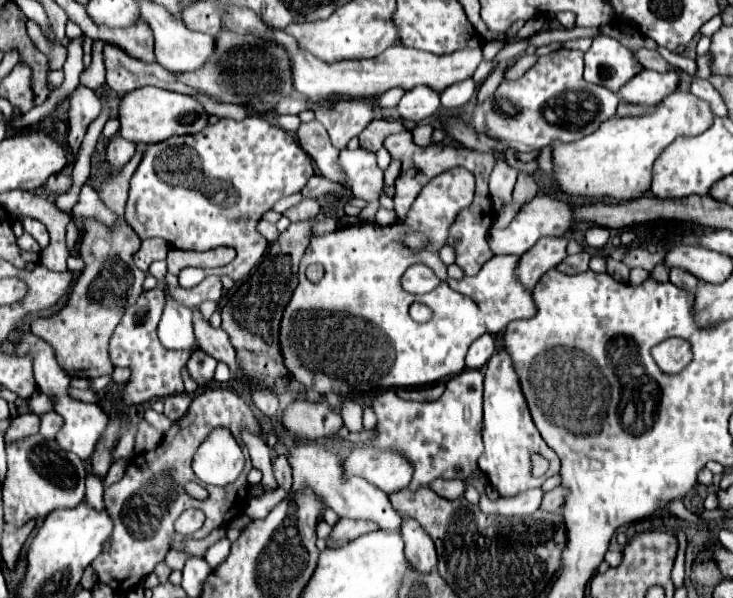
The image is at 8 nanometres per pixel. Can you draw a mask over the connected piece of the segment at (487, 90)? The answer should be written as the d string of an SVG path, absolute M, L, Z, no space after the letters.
M495 68L492 74L482 83L477 94L477 104L481 104L485 99L494 94L497 87L504 79L504 70Z

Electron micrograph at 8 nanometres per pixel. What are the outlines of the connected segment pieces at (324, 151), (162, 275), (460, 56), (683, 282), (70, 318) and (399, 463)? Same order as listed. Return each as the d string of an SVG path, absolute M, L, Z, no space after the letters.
M316 119L310 123L302 123L296 135L298 135L300 147L314 159L320 173L326 179L340 183L342 187L348 189L346 175L338 165L338 149L334 149L334 145L330 145L330 139L328 139L324 125Z
M154 261L150 267L148 267L148 273L154 275L158 279L158 285L166 291L166 261Z
M230 7L228 13L222 17L222 25L234 33L254 33L262 37L272 37L274 41L282 43L286 51L292 57L292 79L294 79L294 89L312 99L312 101L324 101L330 95L344 95L350 99L374 99L382 95L384 91L392 87L402 87L402 89L412 89L416 85L426 85L434 91L444 91L446 87L464 81L472 77L476 67L482 61L482 51L480 49L460 49L450 55L434 55L426 53L420 49L408 49L402 45L394 45L380 53L374 59L358 59L358 61L338 61L338 63L324 63L318 61L314 55L298 49L294 45L294 39L282 31L274 31L256 13L250 13L250 9L234 9Z
M672 269L670 271L670 283L674 283L676 287L680 287L684 291L694 291L700 281L694 275L690 275L690 273L682 271L682 269Z
M138 145L134 157L100 189L98 195L104 201L104 205L116 213L118 221L114 227L106 227L96 217L90 217L84 221L82 227L82 239L78 245L78 255L84 261L84 269L72 283L70 297L66 305L50 315L40 317L30 323L30 331L44 339L56 355L56 361L70 377L82 377L82 379L94 379L102 375L112 373L110 357L106 353L106 345L118 325L118 321L124 315L122 307L130 307L136 303L136 299L142 293L142 283L146 279L146 273L134 265L134 253L140 249L140 237L134 233L134 229L124 219L124 207L128 199L129 183L132 173L136 171L138 163L142 161L142 145Z
M376 449L352 451L342 463L344 477L362 477L384 493L392 495L410 483L410 463L398 453L386 453Z

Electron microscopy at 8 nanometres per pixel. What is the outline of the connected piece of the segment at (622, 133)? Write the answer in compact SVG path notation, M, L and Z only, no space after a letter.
M674 91L652 113L642 117L612 117L594 133L574 141L554 141L552 179L558 189L572 197L605 198L608 203L630 201L650 191L652 167L676 137L694 137L712 125L712 111L702 99Z

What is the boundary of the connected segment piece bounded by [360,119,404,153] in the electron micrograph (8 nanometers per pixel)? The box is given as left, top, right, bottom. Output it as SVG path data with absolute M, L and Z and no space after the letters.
M374 119L362 133L360 133L360 147L366 151L376 153L382 145L384 139L392 133L404 131L404 125L400 121L388 121L388 119Z

